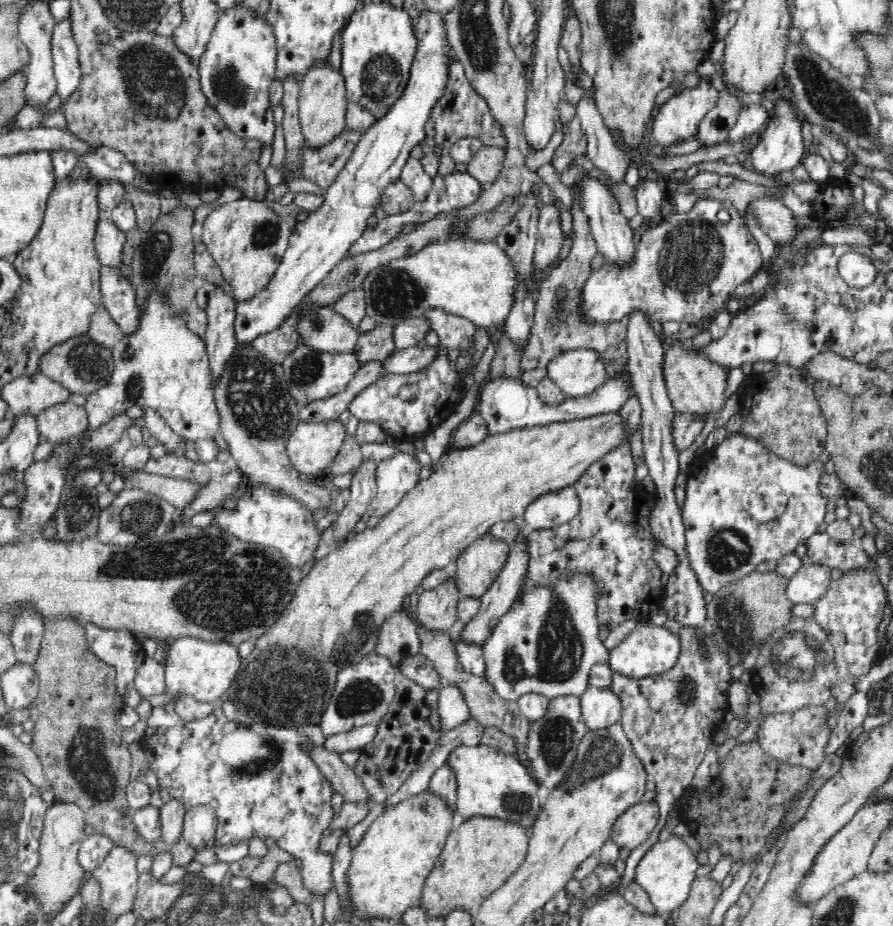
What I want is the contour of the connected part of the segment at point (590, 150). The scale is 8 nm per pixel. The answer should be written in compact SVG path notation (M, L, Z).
M591 90L585 91L576 102L574 118L581 124L581 131L586 137L584 155L596 167L604 170L611 179L623 181L630 158L616 147L611 134L603 125Z

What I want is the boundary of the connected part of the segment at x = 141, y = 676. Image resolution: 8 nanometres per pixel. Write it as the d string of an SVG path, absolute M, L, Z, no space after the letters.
M144 656L133 678L134 689L142 699L162 694L165 691L165 667L163 662L157 662L152 656Z

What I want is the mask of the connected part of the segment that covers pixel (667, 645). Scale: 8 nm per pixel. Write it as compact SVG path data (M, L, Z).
M641 620L636 629L617 648L612 650L608 664L612 670L618 670L626 675L634 675L634 678L638 680L642 677L662 675L673 670L681 660L681 655L680 634L674 634L664 626Z

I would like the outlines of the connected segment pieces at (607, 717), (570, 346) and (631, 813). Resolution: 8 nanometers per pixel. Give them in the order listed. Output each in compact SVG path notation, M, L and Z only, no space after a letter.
M588 686L581 695L582 716L588 730L608 726L620 721L624 712L623 701L611 688Z
M574 194L570 210L572 230L576 230L576 238L570 252L559 259L559 264L553 265L545 272L541 294L535 299L534 326L530 344L526 354L521 358L522 371L532 368L544 368L551 358L567 350L590 349L600 353L605 362L605 371L609 377L627 370L628 365L628 324L618 321L615 325L608 321L588 319L584 309L585 287L593 274L592 260L597 253L597 244L593 239L588 225L588 217L582 213Z
M657 800L650 802L640 801L636 806L632 806L618 818L612 840L618 844L619 848L629 848L633 850L652 836L651 832L656 830L660 824L660 803Z

